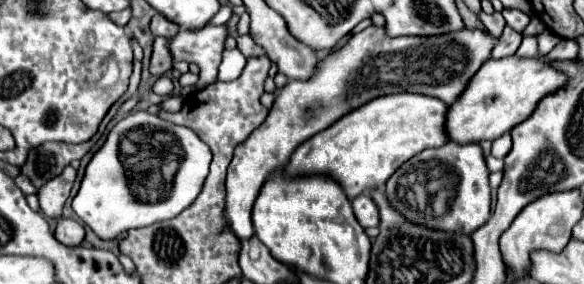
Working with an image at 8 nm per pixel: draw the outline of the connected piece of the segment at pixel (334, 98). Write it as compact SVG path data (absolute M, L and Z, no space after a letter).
M374 26L354 34L348 44L320 60L308 80L288 80L282 92L278 92L268 118L234 148L226 176L224 218L228 220L228 228L238 240L248 240L254 234L250 214L260 188L274 170L282 170L288 164L292 152L302 142L380 96L412 92L440 98L446 104L454 102L466 88L466 82L490 58L494 44L496 40L490 34L468 28L438 38L390 38L384 28Z

